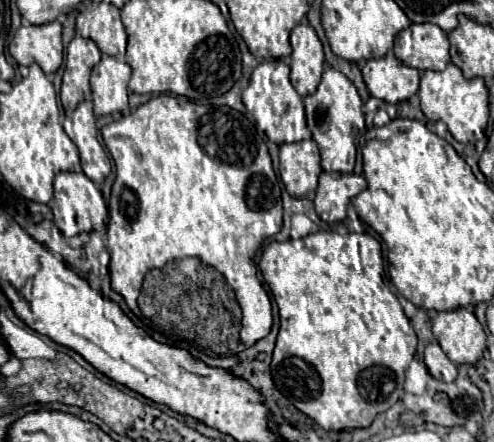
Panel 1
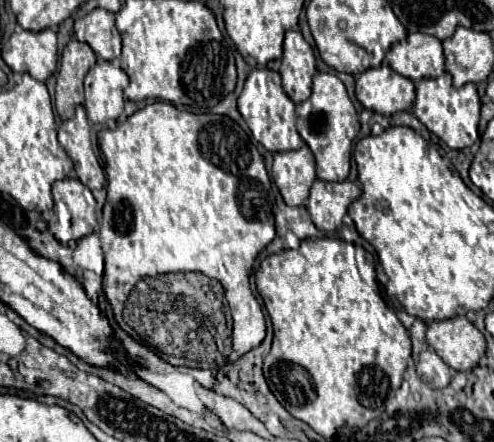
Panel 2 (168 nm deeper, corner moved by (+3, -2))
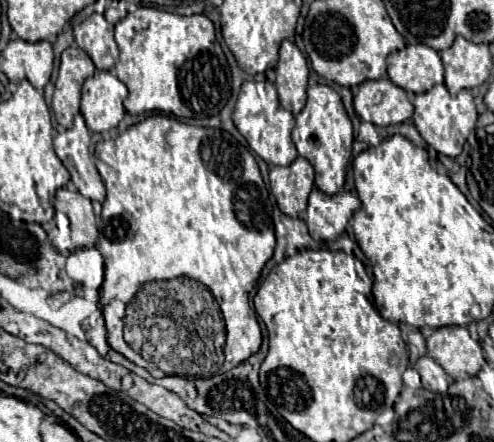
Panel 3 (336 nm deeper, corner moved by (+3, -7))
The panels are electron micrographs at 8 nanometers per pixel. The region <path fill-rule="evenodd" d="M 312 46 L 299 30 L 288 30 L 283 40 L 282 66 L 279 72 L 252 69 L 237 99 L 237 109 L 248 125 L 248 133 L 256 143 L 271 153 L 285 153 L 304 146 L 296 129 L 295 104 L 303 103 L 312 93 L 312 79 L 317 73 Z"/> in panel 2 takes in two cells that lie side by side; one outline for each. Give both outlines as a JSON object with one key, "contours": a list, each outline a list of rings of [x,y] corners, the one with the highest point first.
{"contours":[[[[298,29],[288,30],[279,73],[284,92],[294,104],[303,103],[312,93],[312,79],[317,73],[314,55],[312,46]]],[[[258,68],[252,69],[247,77],[237,99],[237,109],[248,125],[251,138],[273,154],[302,148],[303,140],[296,129],[295,104],[284,92],[280,73]]]]}

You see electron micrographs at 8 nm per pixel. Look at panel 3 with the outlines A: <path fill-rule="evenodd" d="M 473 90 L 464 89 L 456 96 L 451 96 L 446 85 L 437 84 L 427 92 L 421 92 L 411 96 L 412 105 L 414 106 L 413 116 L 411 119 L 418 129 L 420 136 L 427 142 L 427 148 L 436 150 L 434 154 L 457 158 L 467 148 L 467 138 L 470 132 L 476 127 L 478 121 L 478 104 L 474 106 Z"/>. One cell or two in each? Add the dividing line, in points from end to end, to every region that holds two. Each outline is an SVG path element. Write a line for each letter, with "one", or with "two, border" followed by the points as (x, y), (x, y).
A: one

